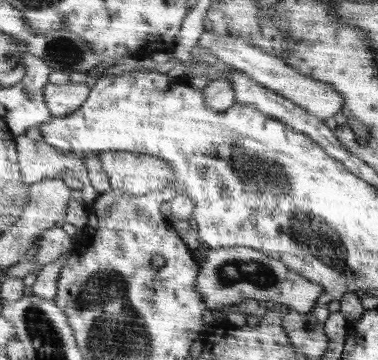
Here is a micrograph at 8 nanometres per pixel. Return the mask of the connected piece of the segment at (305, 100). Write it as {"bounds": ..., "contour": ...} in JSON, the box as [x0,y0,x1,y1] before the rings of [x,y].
{"bounds":[197,31,344,121],"contour":[[[204,31],[197,46],[200,46],[207,52],[212,52],[214,61],[225,63],[248,74],[258,84],[271,89],[278,95],[282,95],[286,100],[292,101],[295,105],[306,109],[308,113],[324,121],[334,117],[342,110],[344,97],[334,91],[330,85],[322,83],[313,77],[304,75],[288,64],[285,64],[278,56],[266,53],[263,49],[256,47],[240,37],[216,37],[207,31]]]}

